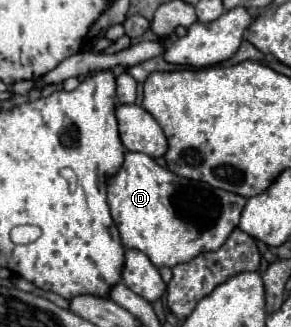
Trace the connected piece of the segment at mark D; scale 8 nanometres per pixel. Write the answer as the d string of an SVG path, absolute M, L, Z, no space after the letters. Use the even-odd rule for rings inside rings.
M127 152L121 170L109 178L107 184L107 204L119 228L123 246L129 250L139 250L147 254L155 266L167 268L189 262L203 252L219 250L227 236L237 228L245 202L247 198L239 194L179 178L147 154L139 152ZM197 220L217 222L207 228L199 228L201 224Z

